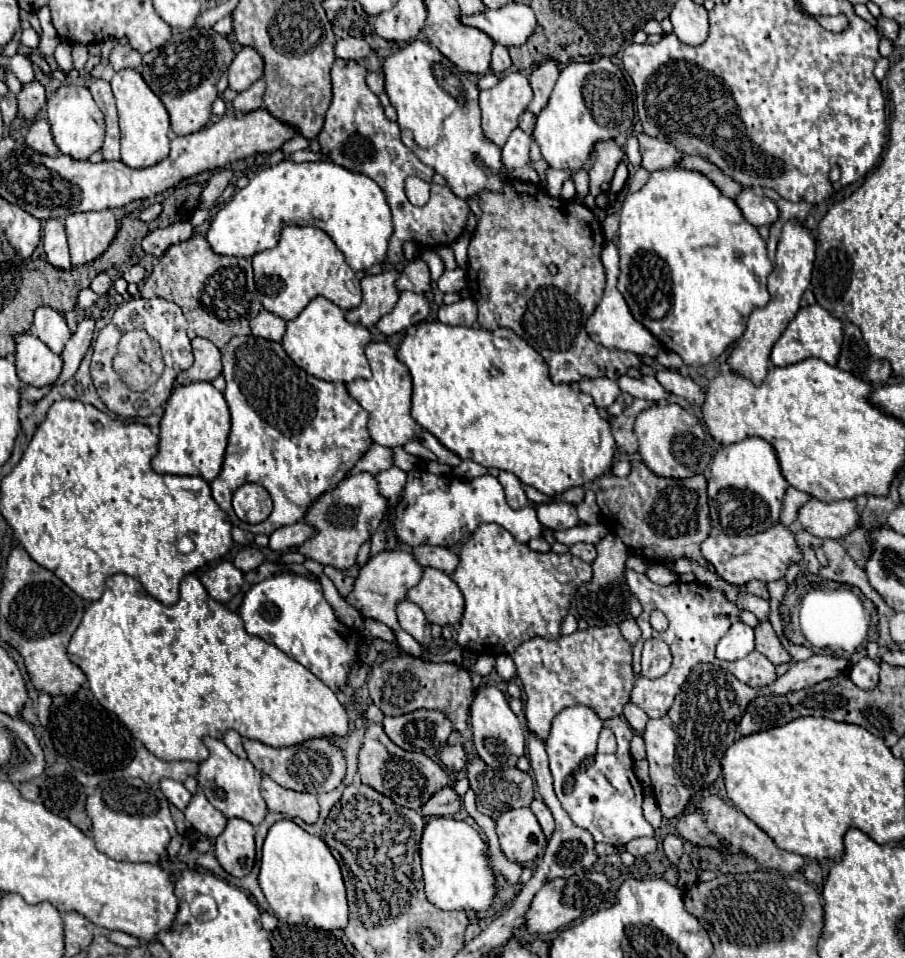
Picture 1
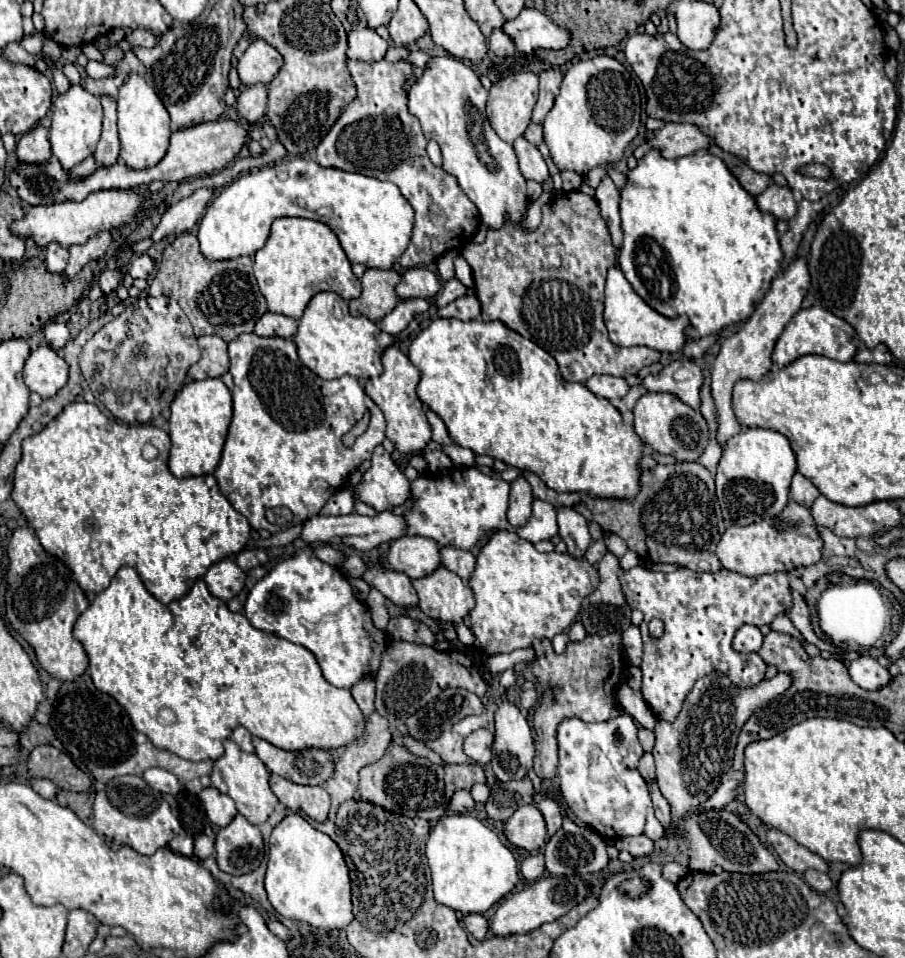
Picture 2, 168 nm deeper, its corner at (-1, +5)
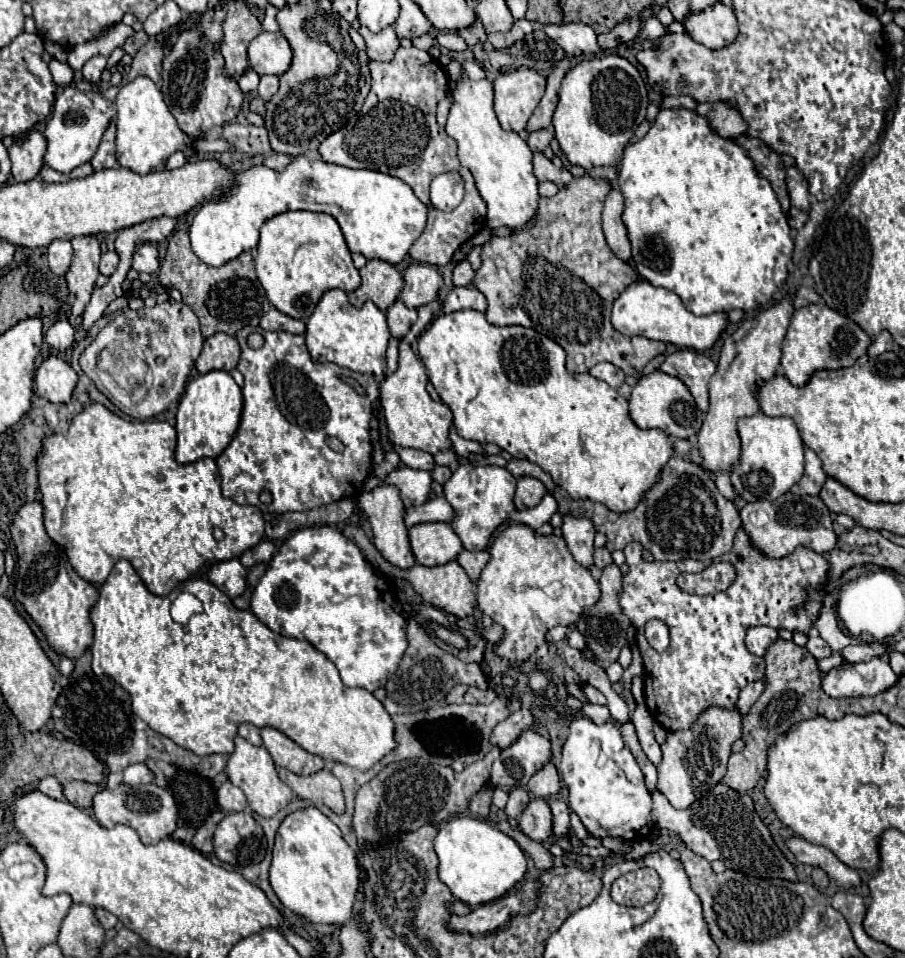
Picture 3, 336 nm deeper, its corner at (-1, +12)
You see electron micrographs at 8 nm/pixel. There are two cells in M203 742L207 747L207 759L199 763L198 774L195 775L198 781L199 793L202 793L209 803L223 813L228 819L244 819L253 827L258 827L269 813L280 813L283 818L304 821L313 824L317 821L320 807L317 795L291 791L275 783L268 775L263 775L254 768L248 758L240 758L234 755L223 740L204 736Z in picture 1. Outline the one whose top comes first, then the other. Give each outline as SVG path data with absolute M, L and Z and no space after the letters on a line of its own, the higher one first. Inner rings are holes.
M204 736L203 742L207 747L207 759L199 763L198 774L195 775L198 781L199 793L202 793L209 803L223 813L228 819L244 819L253 827L258 827L268 814L266 802L260 793L260 782L263 774L254 768L248 758L240 758L234 755L223 740Z
M268 775L262 776L259 790L269 813L280 813L283 818L290 820L297 817L308 824L315 823L319 817L317 795L281 787Z

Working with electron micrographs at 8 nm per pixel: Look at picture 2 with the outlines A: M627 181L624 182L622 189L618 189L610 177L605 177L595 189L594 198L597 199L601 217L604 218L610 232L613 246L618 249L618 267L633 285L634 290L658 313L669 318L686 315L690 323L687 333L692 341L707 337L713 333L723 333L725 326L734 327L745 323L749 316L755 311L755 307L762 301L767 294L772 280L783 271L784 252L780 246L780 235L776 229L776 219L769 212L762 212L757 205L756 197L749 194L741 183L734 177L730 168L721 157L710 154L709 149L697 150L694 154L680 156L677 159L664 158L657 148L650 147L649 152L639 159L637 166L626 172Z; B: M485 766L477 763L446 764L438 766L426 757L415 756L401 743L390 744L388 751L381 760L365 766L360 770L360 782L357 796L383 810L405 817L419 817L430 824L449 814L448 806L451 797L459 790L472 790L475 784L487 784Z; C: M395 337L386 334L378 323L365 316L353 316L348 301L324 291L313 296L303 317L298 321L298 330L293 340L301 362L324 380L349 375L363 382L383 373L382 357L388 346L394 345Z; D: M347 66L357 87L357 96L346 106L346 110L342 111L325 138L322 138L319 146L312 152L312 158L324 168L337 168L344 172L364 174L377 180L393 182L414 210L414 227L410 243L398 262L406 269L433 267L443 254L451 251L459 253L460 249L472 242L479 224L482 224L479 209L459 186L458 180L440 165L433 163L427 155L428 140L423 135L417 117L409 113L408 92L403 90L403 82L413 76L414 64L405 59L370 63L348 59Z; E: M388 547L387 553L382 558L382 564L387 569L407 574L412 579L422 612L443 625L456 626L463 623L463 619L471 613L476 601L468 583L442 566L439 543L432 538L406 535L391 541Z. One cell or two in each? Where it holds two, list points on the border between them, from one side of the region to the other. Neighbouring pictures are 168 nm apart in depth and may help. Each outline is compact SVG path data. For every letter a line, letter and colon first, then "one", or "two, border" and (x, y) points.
A: two, border (620, 189), (619, 217), (623, 237), (619, 249)
B: one
C: one
D: one
E: two, border (441, 566), (439, 565), (427, 575), (412, 579)

